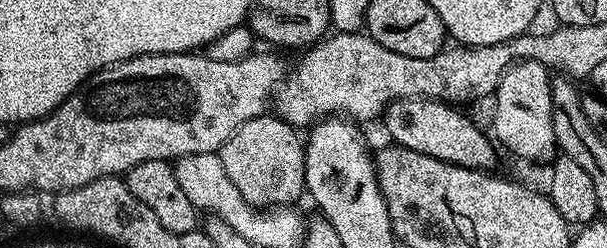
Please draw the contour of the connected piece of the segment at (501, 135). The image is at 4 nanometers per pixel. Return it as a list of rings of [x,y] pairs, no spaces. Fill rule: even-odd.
[[[516,61],[510,65],[501,75],[497,83],[493,100],[495,110],[491,113],[491,129],[494,140],[500,146],[503,145],[515,157],[523,161],[544,161],[550,162],[556,156],[557,146],[553,135],[553,103],[551,102],[551,78],[547,66],[536,61]]]

